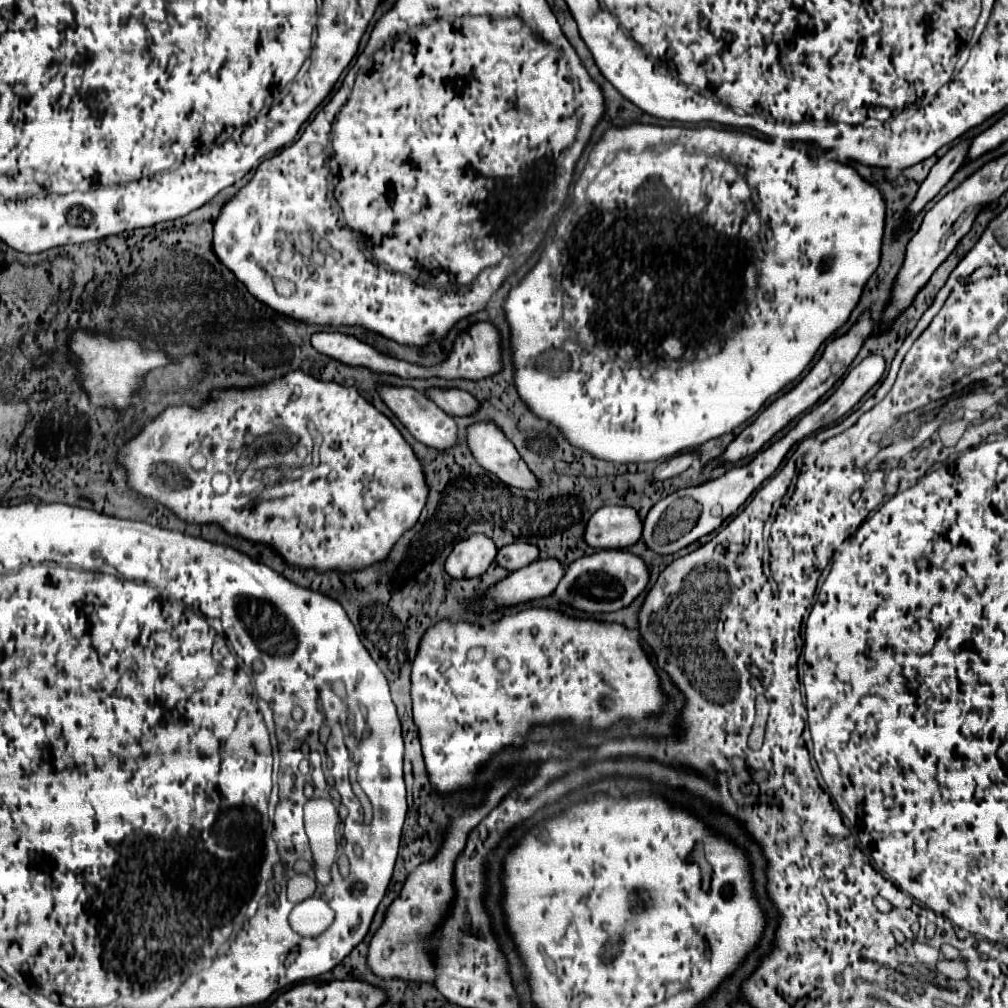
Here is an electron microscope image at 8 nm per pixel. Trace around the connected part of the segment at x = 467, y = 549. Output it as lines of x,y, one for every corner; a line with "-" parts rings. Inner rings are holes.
471,535
459,541
445,561
445,571
453,579
471,579
485,573
497,555
495,543
485,535

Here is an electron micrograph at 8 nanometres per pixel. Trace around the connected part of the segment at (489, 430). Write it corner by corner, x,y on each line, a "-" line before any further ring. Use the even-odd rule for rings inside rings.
477,421
477,423
471,423
467,427
467,447
469,447
471,455
475,457
475,461
483,469
487,469
489,473
497,475
503,483
519,487
519,489
533,489
537,485
533,473
527,469
525,461
519,457
517,449
505,437
505,433
499,429
499,425
495,425
495,421

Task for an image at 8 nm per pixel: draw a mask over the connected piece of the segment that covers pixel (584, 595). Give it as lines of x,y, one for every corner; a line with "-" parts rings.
599,551
573,561
565,569
565,575
561,577
553,595
559,603
583,611
587,615
609,613
627,607
645,589
647,579
649,569
637,555
629,551

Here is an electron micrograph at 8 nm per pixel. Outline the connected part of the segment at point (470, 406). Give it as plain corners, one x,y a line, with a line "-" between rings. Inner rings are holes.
431,387
427,397
449,415
471,415
477,409
477,401
467,391
455,387

